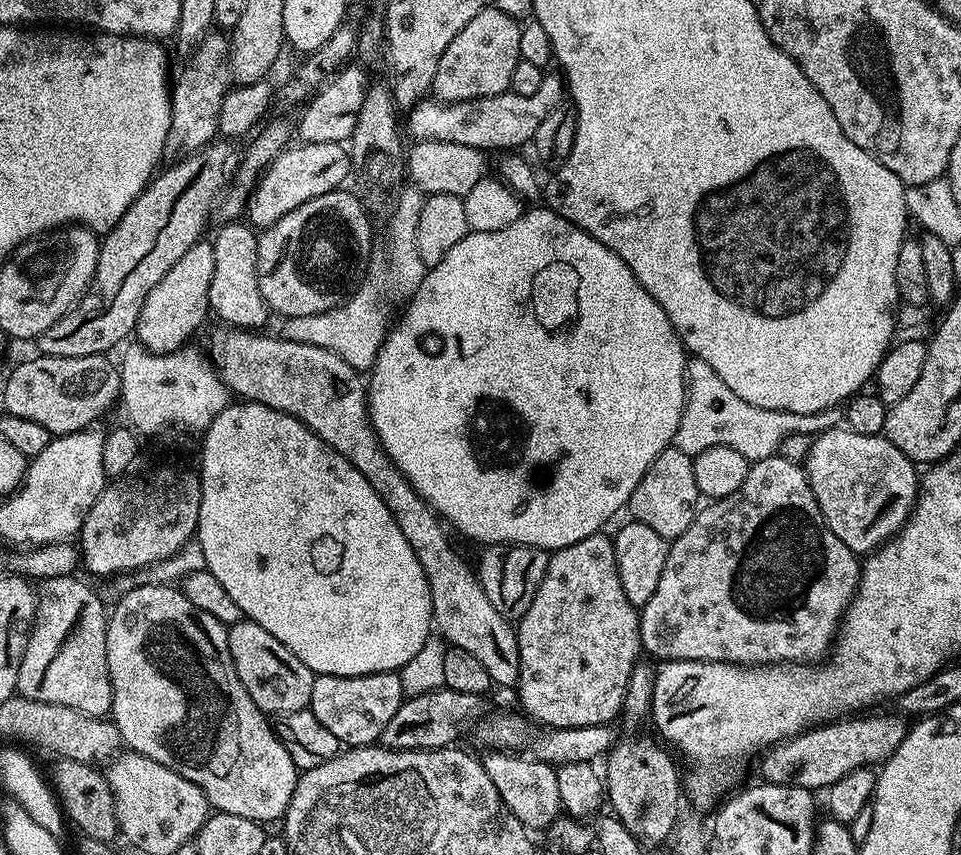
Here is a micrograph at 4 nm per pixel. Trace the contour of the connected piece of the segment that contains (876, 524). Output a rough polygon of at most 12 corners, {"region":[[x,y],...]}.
{"region":[[828,428],[802,467],[854,553],[895,537],[917,465],[882,434]]}

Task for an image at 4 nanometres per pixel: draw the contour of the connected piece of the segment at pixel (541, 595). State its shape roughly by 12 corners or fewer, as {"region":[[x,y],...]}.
{"region":[[603,531],[548,557],[515,625],[520,704],[612,724],[642,656]]}

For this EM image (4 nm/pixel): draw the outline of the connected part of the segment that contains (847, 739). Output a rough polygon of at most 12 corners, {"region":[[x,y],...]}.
{"region":[[896,716],[840,718],[759,753],[759,779],[827,790],[883,765]]}

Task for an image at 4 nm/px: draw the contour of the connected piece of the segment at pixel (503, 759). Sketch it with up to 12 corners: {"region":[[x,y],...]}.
{"region":[[508,750],[482,763],[524,828],[562,815],[553,765]]}

